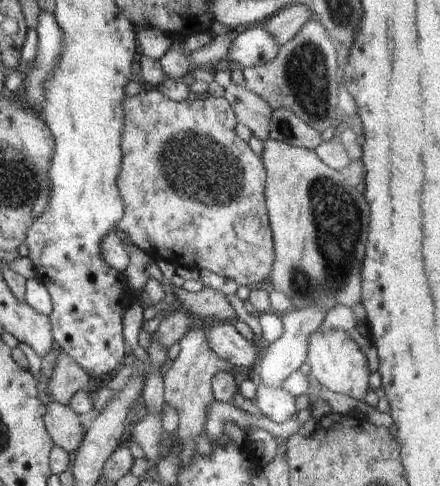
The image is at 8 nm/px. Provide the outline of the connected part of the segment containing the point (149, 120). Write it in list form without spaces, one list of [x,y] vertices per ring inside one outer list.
[[[150,89],[148,92],[142,90],[132,97],[124,95],[121,104],[123,105],[122,158],[116,184],[123,199],[124,214],[115,224],[116,230],[124,231],[132,243],[156,259],[168,260],[175,266],[208,269],[220,276],[235,280],[239,286],[265,285],[275,259],[275,248],[265,197],[267,176],[260,156],[254,153],[248,143],[236,134],[235,126],[238,122],[230,103],[224,97],[212,97],[207,94],[204,98],[184,99],[176,102],[166,98],[160,91]]]

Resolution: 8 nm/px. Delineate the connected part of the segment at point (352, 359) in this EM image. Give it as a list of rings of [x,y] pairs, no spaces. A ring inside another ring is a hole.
[[[322,329],[309,334],[307,340],[307,363],[311,366],[311,373],[321,386],[352,396],[356,400],[364,401],[368,389],[368,361],[366,355],[360,351],[348,332],[340,329]]]

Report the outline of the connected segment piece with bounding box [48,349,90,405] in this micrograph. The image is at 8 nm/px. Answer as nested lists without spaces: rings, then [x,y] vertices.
[[[58,349],[56,364],[49,378],[51,396],[60,404],[67,405],[73,394],[90,384],[89,374],[75,363],[69,354]]]

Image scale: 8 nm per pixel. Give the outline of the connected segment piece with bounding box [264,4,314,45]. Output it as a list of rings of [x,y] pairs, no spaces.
[[[290,5],[280,9],[265,23],[265,32],[279,44],[288,42],[310,18],[314,18],[310,8],[304,5]]]

